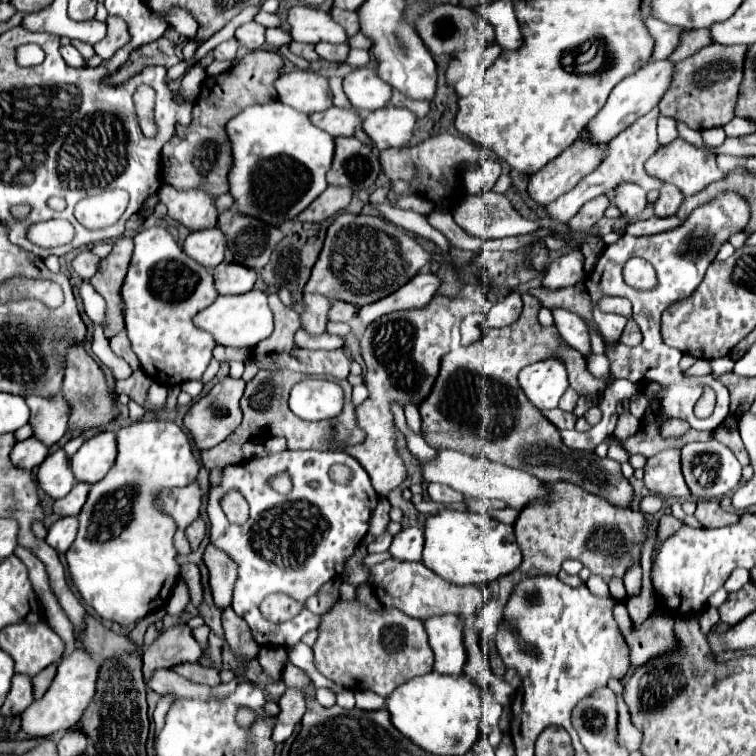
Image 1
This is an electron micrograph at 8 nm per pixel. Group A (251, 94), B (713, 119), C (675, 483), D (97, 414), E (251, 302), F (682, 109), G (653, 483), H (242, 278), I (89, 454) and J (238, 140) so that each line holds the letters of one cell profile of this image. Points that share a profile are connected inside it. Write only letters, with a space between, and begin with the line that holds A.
A
B F
C G
D
E
H
I
J

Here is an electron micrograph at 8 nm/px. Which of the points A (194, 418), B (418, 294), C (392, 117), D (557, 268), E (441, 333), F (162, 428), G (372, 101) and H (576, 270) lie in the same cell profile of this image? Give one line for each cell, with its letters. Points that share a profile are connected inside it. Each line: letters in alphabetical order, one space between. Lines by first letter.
A
B
C
D H
E
F
G

